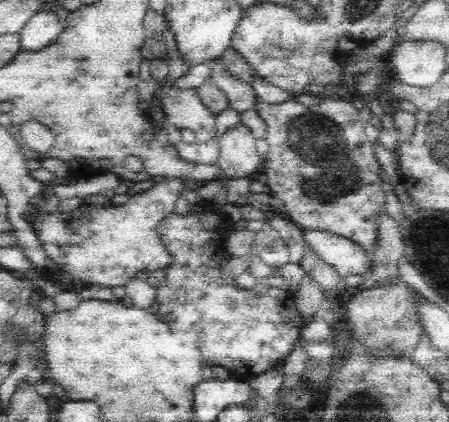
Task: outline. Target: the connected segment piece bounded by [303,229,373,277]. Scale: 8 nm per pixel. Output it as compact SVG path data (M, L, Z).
M303 230L308 248L328 263L341 277L364 275L371 270L372 259L358 242L321 230Z

